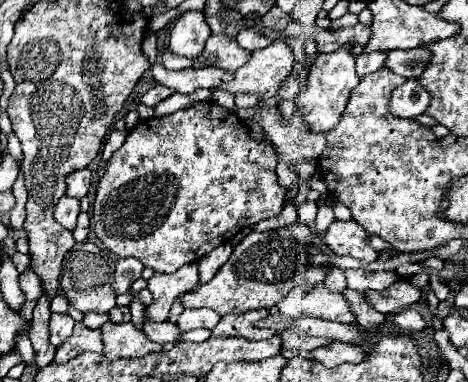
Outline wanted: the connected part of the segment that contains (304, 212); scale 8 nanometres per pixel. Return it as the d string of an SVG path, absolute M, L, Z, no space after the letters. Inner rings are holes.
M302 203L298 207L298 217L304 221L304 223L312 223L314 217L316 217L316 211L318 211L318 205L316 203Z

